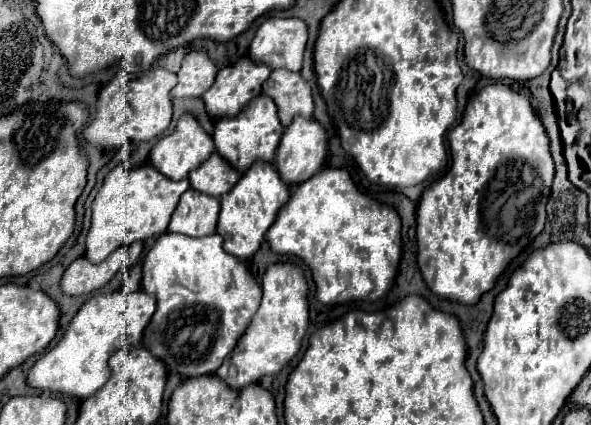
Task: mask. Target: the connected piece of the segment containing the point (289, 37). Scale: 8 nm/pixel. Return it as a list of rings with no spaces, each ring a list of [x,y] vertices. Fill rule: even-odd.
[[[268,18],[260,24],[260,28],[248,48],[248,54],[250,54],[250,58],[254,58],[258,62],[266,62],[270,68],[286,68],[292,72],[300,72],[306,40],[308,40],[308,28],[306,28],[304,20],[300,20],[300,18]]]

